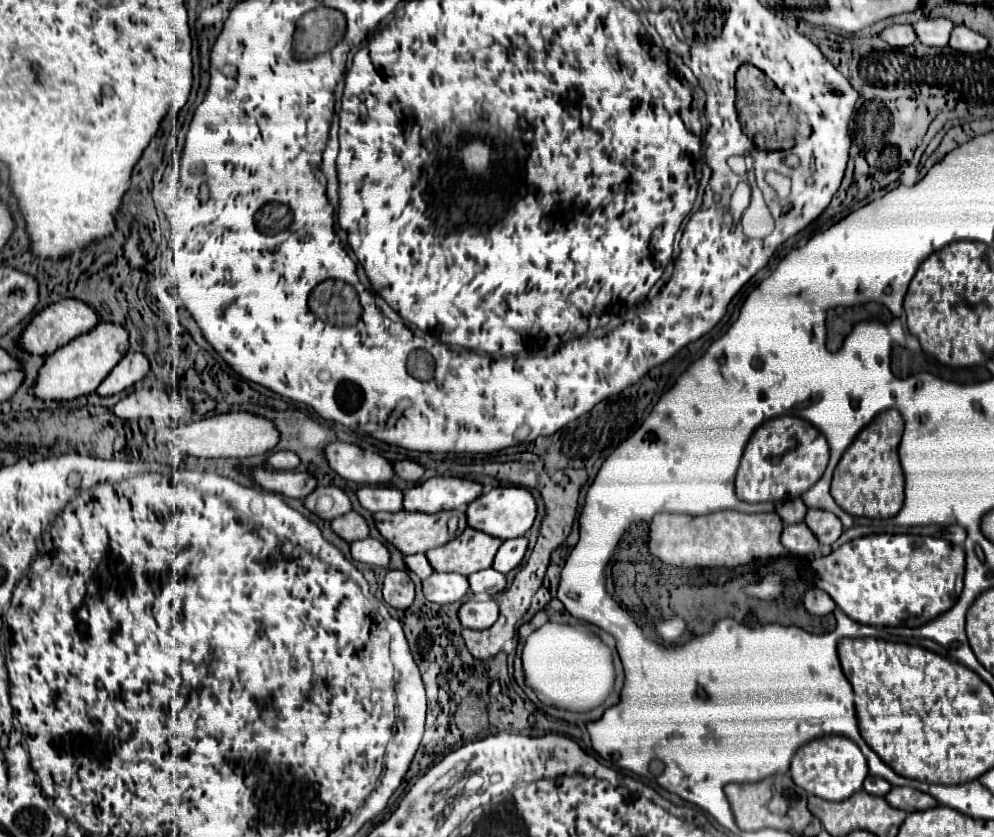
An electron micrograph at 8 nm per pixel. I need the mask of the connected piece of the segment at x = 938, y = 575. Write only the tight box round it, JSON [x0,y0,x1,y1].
[813,534,965,626]

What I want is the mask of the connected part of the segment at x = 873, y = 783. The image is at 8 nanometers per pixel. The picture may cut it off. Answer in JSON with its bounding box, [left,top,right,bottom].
[863,776,891,796]

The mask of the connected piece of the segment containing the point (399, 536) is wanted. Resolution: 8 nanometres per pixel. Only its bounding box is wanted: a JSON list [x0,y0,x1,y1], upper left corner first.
[375,510,467,556]

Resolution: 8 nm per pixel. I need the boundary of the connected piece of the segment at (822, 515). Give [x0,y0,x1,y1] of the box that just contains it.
[805,510,843,546]

